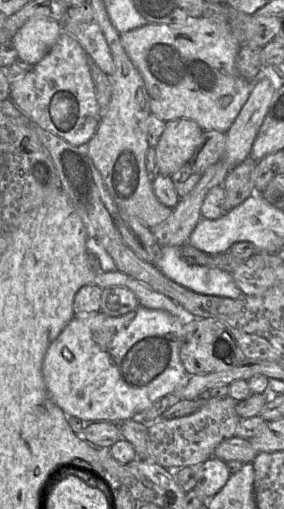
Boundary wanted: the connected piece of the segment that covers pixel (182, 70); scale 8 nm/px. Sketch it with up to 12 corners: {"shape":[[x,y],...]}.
{"shape":[[212,16],[120,38],[151,114],[227,132],[255,86]]}

